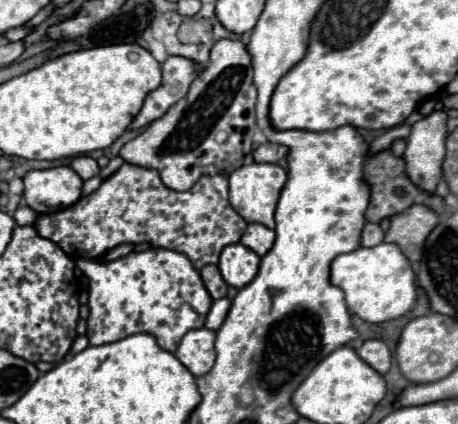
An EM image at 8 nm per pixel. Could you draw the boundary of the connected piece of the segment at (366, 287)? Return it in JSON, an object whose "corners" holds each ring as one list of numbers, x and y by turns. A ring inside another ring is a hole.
{"corners":[[380,243,368,249,360,247,352,253,338,255,330,265,330,283,344,291,350,313,358,315,368,323,384,323,390,319,398,319,416,303,414,271,394,243]]}

